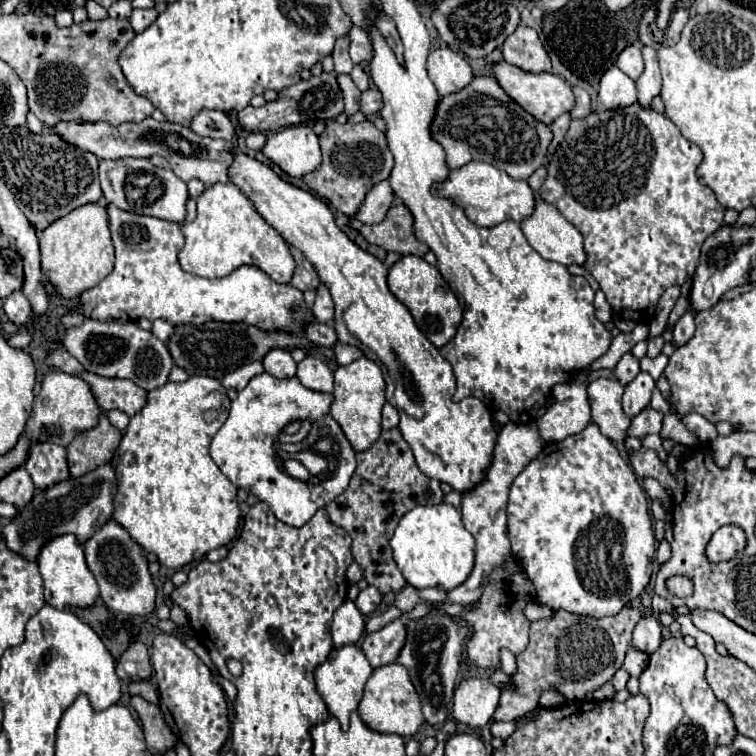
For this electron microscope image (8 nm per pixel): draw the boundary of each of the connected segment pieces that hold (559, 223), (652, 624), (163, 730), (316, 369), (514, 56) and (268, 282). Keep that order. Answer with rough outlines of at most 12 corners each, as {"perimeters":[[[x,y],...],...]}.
{"perimeters":[[[536,198],[522,220],[528,244],[548,262],[584,266],[582,234]],[[642,616],[632,644],[652,654],[662,644],[662,624],[656,616]],[[142,696],[130,704],[138,712],[146,746],[164,754],[178,738],[156,704]],[[314,356],[298,364],[300,382],[316,392],[332,394],[334,376]],[[518,26],[502,44],[504,60],[526,72],[552,62],[534,28]],[[108,206],[116,264],[84,318],[244,322],[302,336],[304,294],[256,266],[200,278],[178,224]]]}

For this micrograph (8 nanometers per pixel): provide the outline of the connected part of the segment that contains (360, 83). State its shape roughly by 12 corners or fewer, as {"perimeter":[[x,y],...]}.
{"perimeter":[[362,66],[350,72],[360,92],[368,90],[370,78]]}

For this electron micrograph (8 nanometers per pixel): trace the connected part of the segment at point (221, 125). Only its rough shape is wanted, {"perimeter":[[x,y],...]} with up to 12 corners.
{"perimeter":[[200,110],[190,128],[230,142],[234,126],[220,110]]}

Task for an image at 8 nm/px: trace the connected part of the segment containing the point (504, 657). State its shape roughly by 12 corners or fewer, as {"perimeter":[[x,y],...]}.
{"perimeter":[[510,650],[500,652],[502,672],[516,674],[516,656]]}

